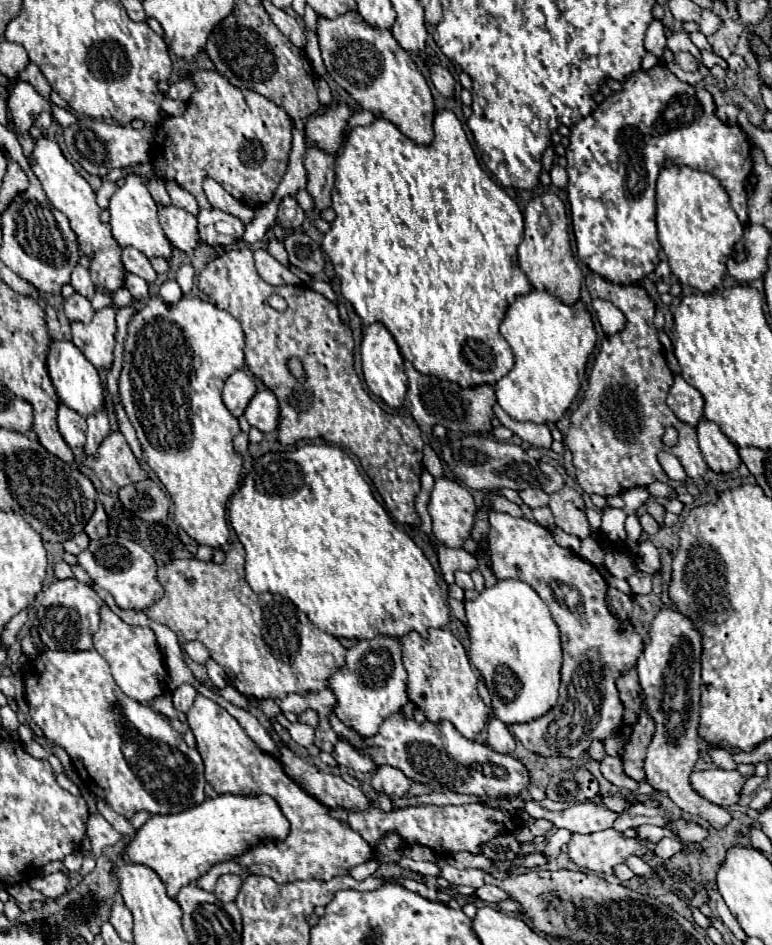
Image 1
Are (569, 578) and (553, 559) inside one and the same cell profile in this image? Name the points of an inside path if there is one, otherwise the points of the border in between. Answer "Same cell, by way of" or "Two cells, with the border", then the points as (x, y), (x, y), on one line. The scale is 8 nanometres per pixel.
Same cell, by way of (563, 569)

